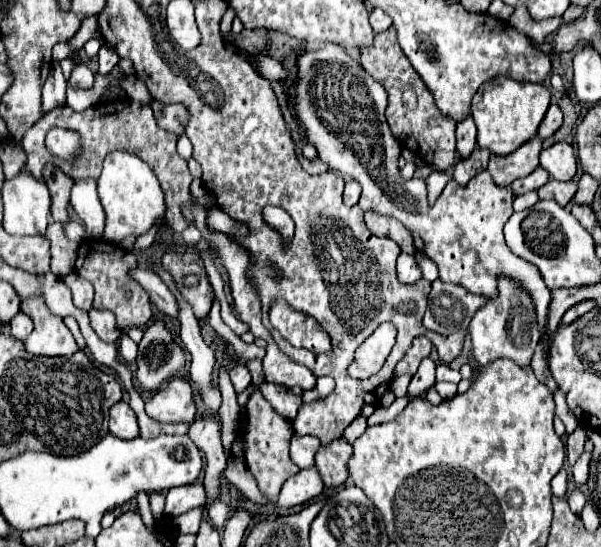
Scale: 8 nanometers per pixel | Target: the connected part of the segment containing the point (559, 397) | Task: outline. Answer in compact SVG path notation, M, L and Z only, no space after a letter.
M557 390L553 396L555 396L555 414L557 414L557 416L561 418L561 422L565 424L567 434L571 434L571 432L579 426L579 422L577 422L577 418L573 416L573 412L567 408L565 394L561 394L561 390Z

